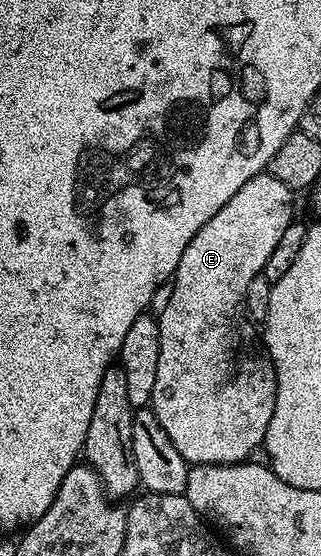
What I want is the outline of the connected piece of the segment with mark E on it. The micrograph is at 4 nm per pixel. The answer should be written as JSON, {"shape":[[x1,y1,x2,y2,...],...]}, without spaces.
{"shape":[[267,171,247,179,247,183,243,183,243,187,239,187,239,191,235,191,235,195,231,195,231,199,227,199,227,203,223,203,223,207,219,207,215,219,207,219,207,223,203,223,203,227,199,227,199,235,195,235,195,239,191,239,191,243,187,243,187,251,183,251,183,259,179,259,179,267,173,272,170,299,163,313,157,317,159,323,159,375,155,375,155,391,151,408,159,419,159,423,163,423,163,431,167,431,171,443,175,443,179,455,183,455,183,459,190,466,240,465,242,461,250,460,256,449,258,452,264,446,267,427,271,423,271,415,275,411,277,372,274,371,273,363,268,356,262,355,260,352,258,352,259,354,253,353,252,347,249,346,249,325,241,318,241,308,245,305,249,284,256,277,262,276,267,259,271,259,271,251,275,251,275,246,283,236,283,231,287,231,287,227,295,219,293,197,295,197,294,190,289,189,287,183,279,183,279,179,275,179]]}

